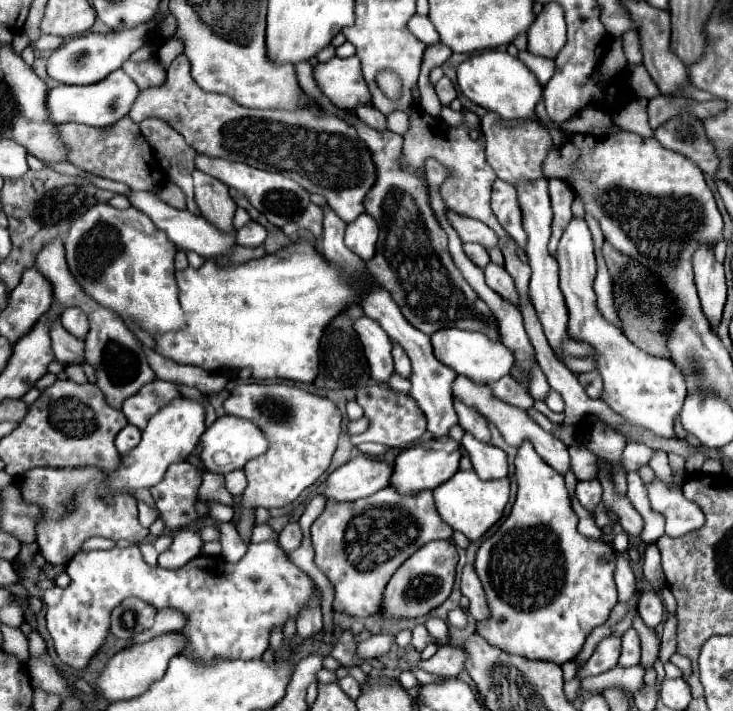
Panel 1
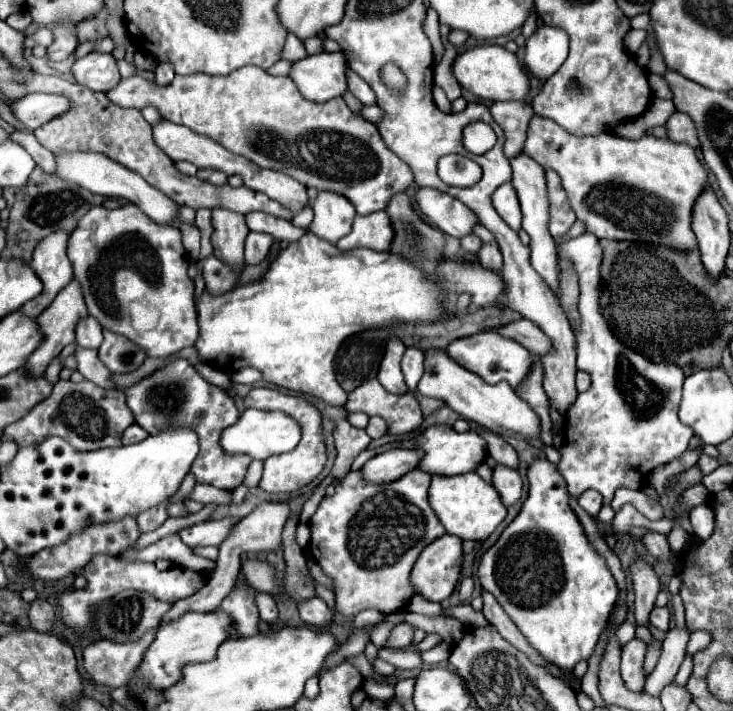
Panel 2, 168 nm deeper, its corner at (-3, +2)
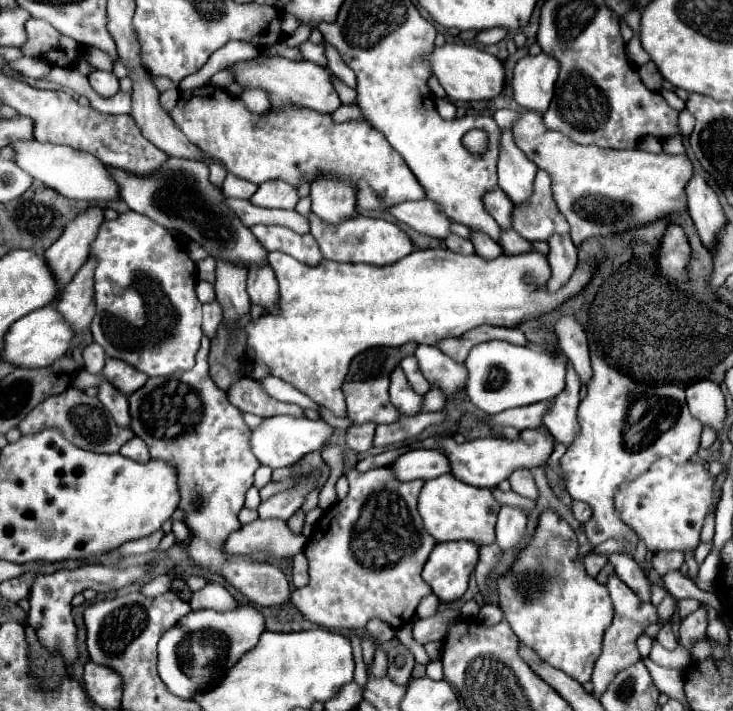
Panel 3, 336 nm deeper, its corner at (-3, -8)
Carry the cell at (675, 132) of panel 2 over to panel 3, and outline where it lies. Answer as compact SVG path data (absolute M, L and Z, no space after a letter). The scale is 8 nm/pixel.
M683 109L683 111L679 113L679 133L681 133L683 137L687 137L687 135L693 131L693 125L695 125L693 115L691 115L687 109Z

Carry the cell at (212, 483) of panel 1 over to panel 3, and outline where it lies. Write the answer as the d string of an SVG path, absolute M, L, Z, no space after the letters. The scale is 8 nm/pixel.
M163 529L155 531L155 535L149 535L149 537L141 537L141 539L135 539L135 541L129 541L129 543L123 543L121 549L125 555L139 555L139 553L145 553L145 551L151 551L155 549L161 539L163 539Z

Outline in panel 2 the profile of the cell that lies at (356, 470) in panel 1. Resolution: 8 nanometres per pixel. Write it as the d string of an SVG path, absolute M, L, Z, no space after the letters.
M401 447L389 449L381 455L375 455L363 465L365 479L373 483L395 481L405 473L413 471L421 463L423 455L425 453L421 449L401 449Z

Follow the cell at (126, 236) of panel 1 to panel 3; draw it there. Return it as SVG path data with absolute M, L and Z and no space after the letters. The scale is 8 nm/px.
M127 211L113 221L101 223L95 241L91 243L89 257L97 261L93 275L97 313L91 323L91 333L105 353L131 363L149 377L191 369L201 343L201 303L195 295L195 263L173 235L165 227L153 223L153 219Z

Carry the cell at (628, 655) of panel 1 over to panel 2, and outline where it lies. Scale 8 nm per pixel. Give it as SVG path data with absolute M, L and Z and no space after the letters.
M633 639L627 645L623 645L623 657L621 657L621 677L627 685L629 691L641 693L645 685L645 669L643 669L643 659L645 659L645 641Z

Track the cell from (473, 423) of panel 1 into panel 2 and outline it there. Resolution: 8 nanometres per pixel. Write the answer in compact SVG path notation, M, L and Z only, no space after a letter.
M479 433L485 441L487 441L487 449L489 449L489 455L499 463L499 465L505 465L505 467L511 467L511 469L517 469L519 467L519 457L515 453L515 449L501 437L497 435L491 435L491 433Z

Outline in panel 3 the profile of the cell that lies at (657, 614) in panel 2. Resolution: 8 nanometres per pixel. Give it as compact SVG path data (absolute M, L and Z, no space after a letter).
M663 625L663 627L659 629L657 641L659 641L665 649L675 649L675 647L677 647L677 639L675 639L675 635L673 635L673 631L671 631L671 625Z

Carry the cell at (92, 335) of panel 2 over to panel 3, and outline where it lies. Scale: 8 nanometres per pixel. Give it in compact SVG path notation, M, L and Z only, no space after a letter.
M89 343L83 349L83 361L85 361L85 371L89 371L89 373L101 373L101 369L105 365L105 351L97 343Z

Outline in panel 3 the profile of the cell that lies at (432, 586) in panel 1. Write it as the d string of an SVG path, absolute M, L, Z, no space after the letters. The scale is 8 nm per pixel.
M437 543L437 547L431 551L425 567L423 567L423 579L431 587L433 595L439 597L443 603L457 601L465 591L469 583L469 575L479 559L479 547L475 543Z

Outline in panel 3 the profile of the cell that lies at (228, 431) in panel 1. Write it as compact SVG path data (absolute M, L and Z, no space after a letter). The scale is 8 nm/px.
M277 415L277 417L267 417L263 419L263 423L259 427L255 427L251 431L249 437L249 445L253 455L259 459L261 465L267 465L271 469L277 467L287 467L287 465L295 465L303 455L323 449L329 441L333 433L333 427L327 425L323 419L295 419L289 415Z

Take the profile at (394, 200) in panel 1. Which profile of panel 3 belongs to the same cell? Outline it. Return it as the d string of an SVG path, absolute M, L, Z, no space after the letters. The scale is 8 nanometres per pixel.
M333 77L333 87L335 87L335 91L337 91L337 95L339 95L339 99L341 99L341 103L343 105L351 105L351 103L355 103L355 89L351 89L351 87L347 87L345 83L341 83L337 77Z

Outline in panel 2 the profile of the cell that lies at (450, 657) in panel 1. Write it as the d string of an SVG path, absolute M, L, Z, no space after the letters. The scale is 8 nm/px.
M379 649L379 659L395 665L397 669L417 669L423 665L421 655L415 651L401 651L401 649Z

